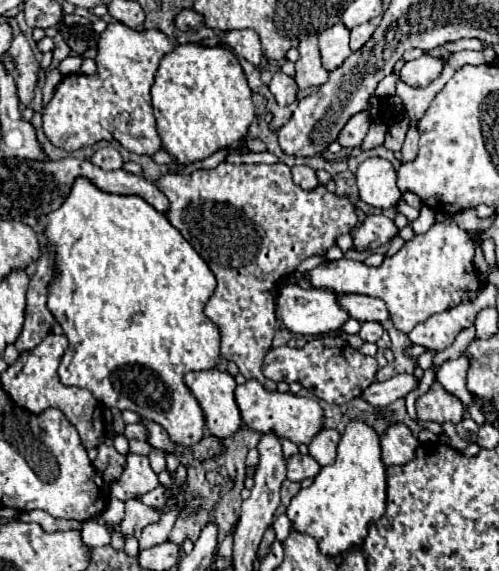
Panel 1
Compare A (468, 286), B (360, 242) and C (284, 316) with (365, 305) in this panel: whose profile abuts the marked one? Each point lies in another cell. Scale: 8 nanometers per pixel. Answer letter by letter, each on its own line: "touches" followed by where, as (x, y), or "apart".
A: touches (373, 296)
B: apart
C: touches (343, 307)

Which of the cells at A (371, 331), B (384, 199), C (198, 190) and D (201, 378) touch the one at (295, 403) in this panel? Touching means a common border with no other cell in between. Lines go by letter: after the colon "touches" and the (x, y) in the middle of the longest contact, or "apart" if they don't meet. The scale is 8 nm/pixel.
A: apart
B: apart
C: touches (262, 385)
D: touches (237, 406)

